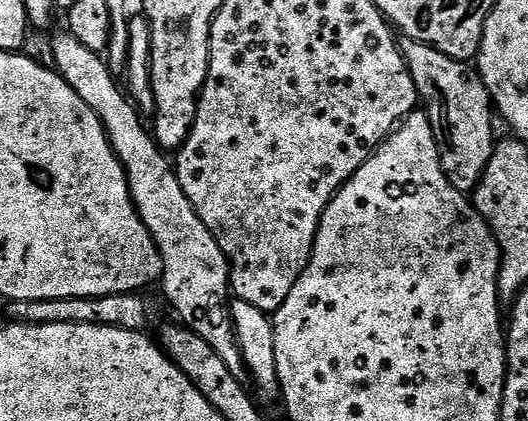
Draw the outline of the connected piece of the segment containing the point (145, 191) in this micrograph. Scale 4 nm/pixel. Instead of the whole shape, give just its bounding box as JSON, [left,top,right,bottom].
[53,31,247,378]

